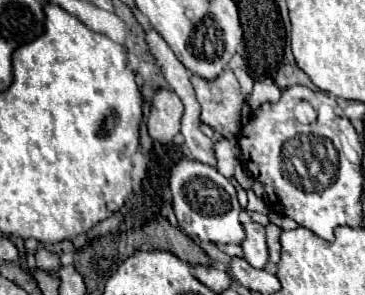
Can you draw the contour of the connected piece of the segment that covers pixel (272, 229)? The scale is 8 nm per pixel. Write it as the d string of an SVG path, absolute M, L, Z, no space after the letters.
M269 224L265 227L267 248L269 248L269 266L275 266L279 262L279 252L281 252L281 246L279 246L279 234L281 234L281 228L275 224Z

